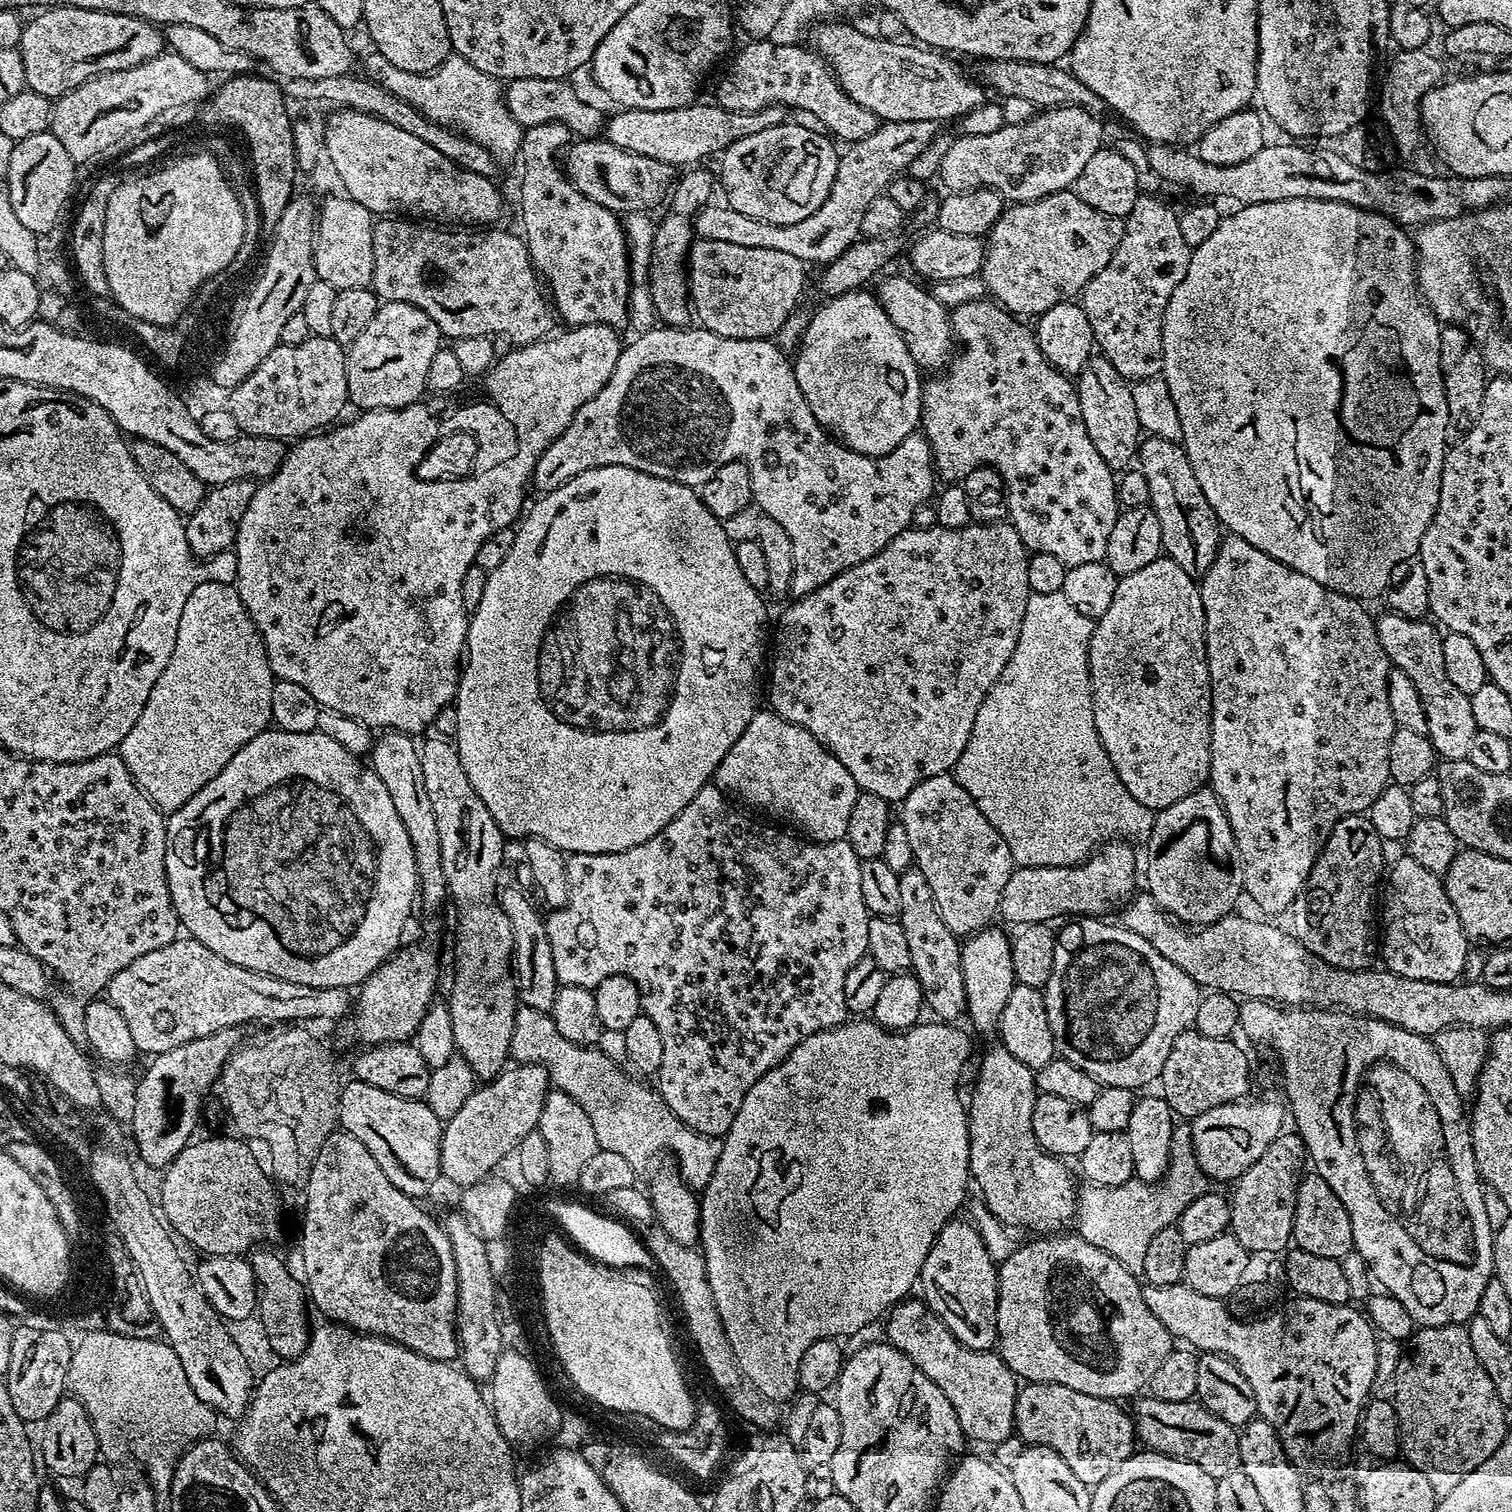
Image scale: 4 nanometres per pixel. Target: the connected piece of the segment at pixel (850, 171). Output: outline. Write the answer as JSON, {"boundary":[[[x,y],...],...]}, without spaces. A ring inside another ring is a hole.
{"boundary":[[[935,120],[898,124],[884,122],[865,140],[855,141],[849,147],[852,149],[840,156],[836,185],[832,187],[827,202],[805,224],[792,224],[789,228],[780,228],[776,224],[746,218],[746,214],[738,214],[738,210],[727,206],[709,206],[695,213],[695,235],[712,240],[713,245],[733,244],[776,250],[798,258],[808,266],[833,264],[847,248],[861,239],[866,212],[870,210],[874,198],[885,195],[890,182],[907,173],[914,158],[918,158],[918,154],[922,154],[922,150],[926,150],[926,146],[937,139],[936,128],[938,124]]]}

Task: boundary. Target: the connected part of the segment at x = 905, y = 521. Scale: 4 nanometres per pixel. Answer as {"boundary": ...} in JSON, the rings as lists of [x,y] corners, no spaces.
{"boundary":[[[656,326],[651,332],[637,335],[637,340],[629,348],[627,345],[621,351],[614,374],[608,380],[608,385],[586,406],[580,408],[572,420],[572,425],[540,456],[540,461],[536,464],[536,471],[532,474],[532,484],[535,487],[540,487],[541,493],[553,492],[555,488],[562,486],[570,478],[574,478],[591,468],[601,468],[602,466],[626,466],[663,480],[673,480],[679,484],[687,484],[690,488],[699,489],[700,485],[710,478],[714,478],[714,474],[718,474],[718,470],[722,470],[722,466],[735,460],[743,460],[752,469],[755,503],[761,513],[767,519],[778,522],[778,526],[782,526],[782,530],[786,530],[786,534],[790,534],[790,542],[794,542],[796,570],[792,579],[791,595],[796,598],[807,596],[815,588],[820,588],[826,582],[833,580],[838,574],[866,562],[874,554],[881,552],[894,537],[902,534],[915,521],[912,519],[915,518],[916,511],[928,499],[930,499],[929,501],[933,499],[932,487],[938,484],[938,476],[934,471],[932,447],[928,445],[928,440],[924,435],[913,434],[906,437],[891,455],[881,458],[871,458],[859,455],[857,452],[851,452],[842,444],[830,439],[828,433],[821,428],[818,418],[814,418],[814,410],[810,410],[810,406],[806,402],[802,386],[799,385],[796,377],[793,361],[787,360],[789,357],[783,348],[768,340],[731,340],[725,336],[717,336],[711,330],[700,333],[692,331]]]}

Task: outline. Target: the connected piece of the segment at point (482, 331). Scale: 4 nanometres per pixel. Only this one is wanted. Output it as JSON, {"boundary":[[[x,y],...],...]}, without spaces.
{"boundary":[[[380,218],[373,223],[374,274],[370,287],[381,301],[397,300],[419,306],[430,314],[430,318],[434,318],[441,337],[452,336],[453,341],[471,336],[509,335],[519,346],[543,340],[553,331],[554,312],[549,297],[542,287],[537,269],[533,267],[527,243],[519,235],[488,232],[492,230],[447,232],[444,226],[427,228],[424,224],[411,224],[408,220],[411,219]]]}

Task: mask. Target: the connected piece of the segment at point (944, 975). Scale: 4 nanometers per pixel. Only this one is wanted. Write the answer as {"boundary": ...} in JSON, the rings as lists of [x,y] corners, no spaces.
{"boundary":[[[935,910],[929,912],[904,912],[898,916],[900,935],[910,950],[910,962],[914,975],[920,982],[923,992],[923,1003],[936,1017],[944,1022],[952,1022],[956,1015],[965,1011],[964,983],[960,970],[960,952],[958,940],[952,935],[940,913]]]}

